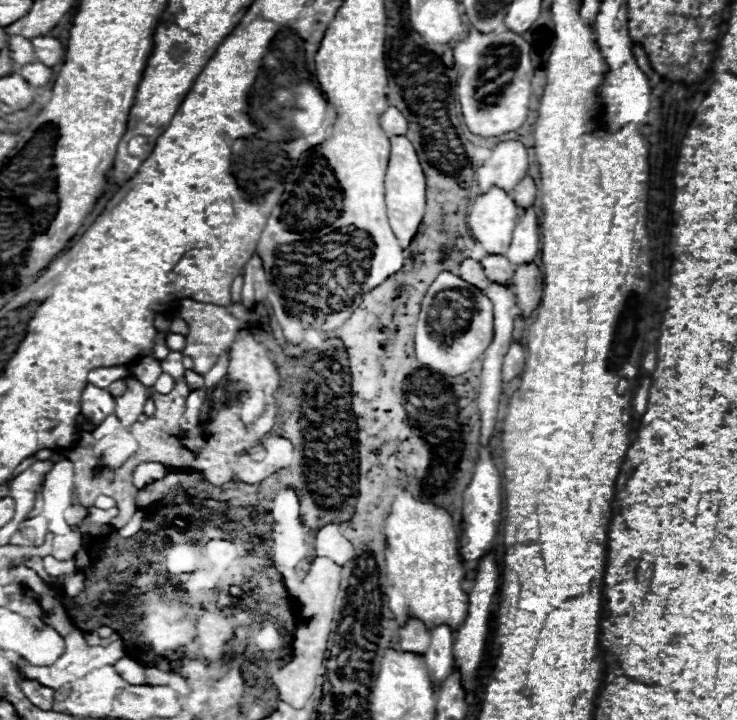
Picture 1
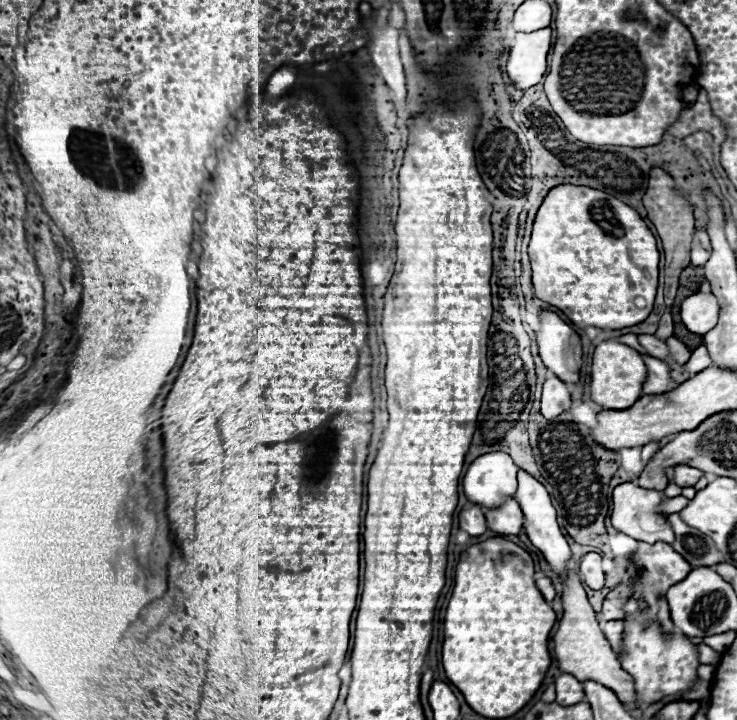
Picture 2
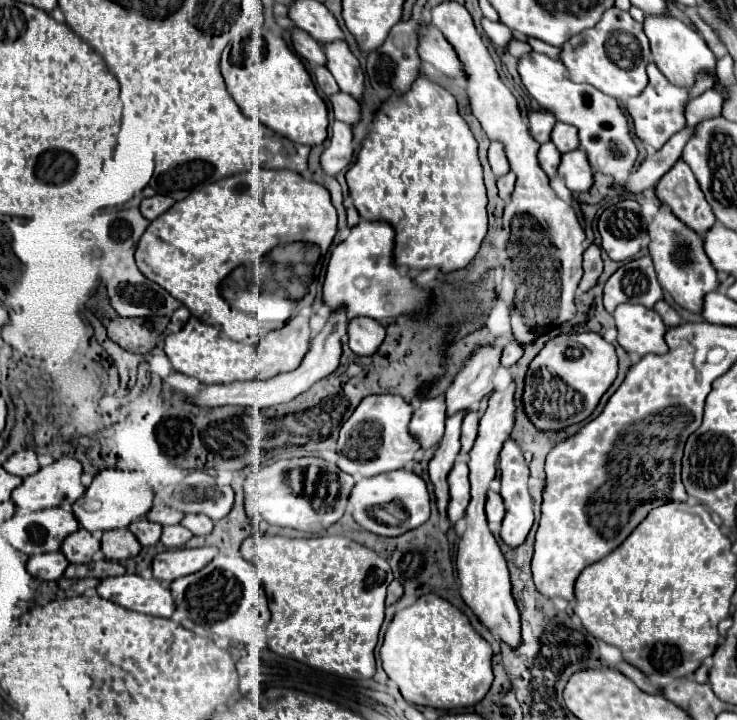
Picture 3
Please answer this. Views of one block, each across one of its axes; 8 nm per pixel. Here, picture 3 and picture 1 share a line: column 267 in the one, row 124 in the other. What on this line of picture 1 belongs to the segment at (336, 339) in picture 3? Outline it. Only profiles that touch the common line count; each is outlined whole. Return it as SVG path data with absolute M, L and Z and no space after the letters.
M390 106L386 112L380 114L380 126L386 132L386 136L406 134L408 120L406 120L406 116L396 106Z

